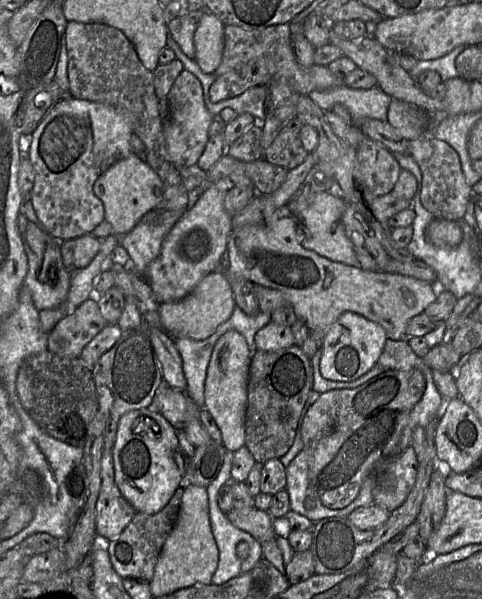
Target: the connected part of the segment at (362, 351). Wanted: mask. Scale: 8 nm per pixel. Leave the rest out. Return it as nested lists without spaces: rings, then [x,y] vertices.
[[[344,312],[324,335],[319,363],[321,375],[333,381],[352,381],[359,378],[377,363],[386,339],[386,332],[380,324],[358,313]]]

